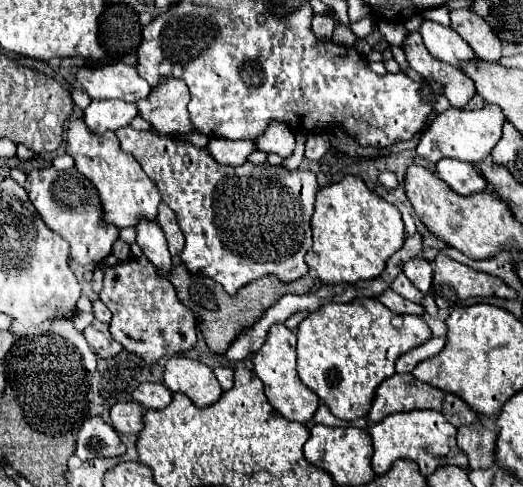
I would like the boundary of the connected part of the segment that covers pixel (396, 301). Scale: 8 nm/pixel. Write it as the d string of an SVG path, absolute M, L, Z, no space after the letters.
M389 288L389 290L385 290L383 294L379 294L379 296L377 296L377 300L379 300L381 304L385 304L391 312L399 314L399 316L403 316L403 314L419 314L419 316L423 316L423 314L425 314L425 308L423 308L423 306L413 304L413 302L409 302L409 300L401 298L399 294L391 292L391 288Z

